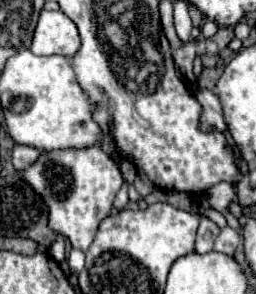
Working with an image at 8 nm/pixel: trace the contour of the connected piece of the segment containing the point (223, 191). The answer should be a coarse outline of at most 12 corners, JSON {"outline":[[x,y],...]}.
{"outline":[[220,182],[206,192],[208,204],[226,216],[232,228],[238,220],[228,212],[234,186]]}

